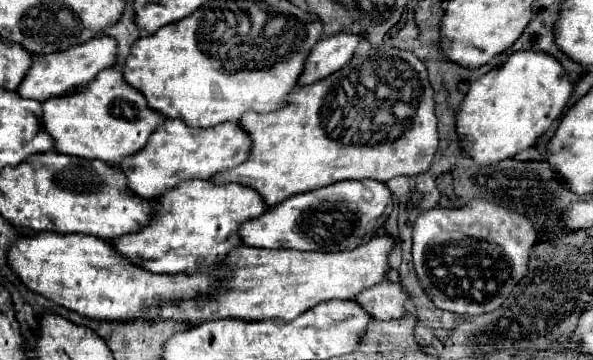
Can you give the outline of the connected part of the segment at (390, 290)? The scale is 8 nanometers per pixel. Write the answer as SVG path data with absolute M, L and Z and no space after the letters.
M382 281L374 285L372 289L364 289L354 297L354 301L372 317L380 321L390 321L402 317L404 311L404 301L408 299L406 291L400 289L398 283Z

